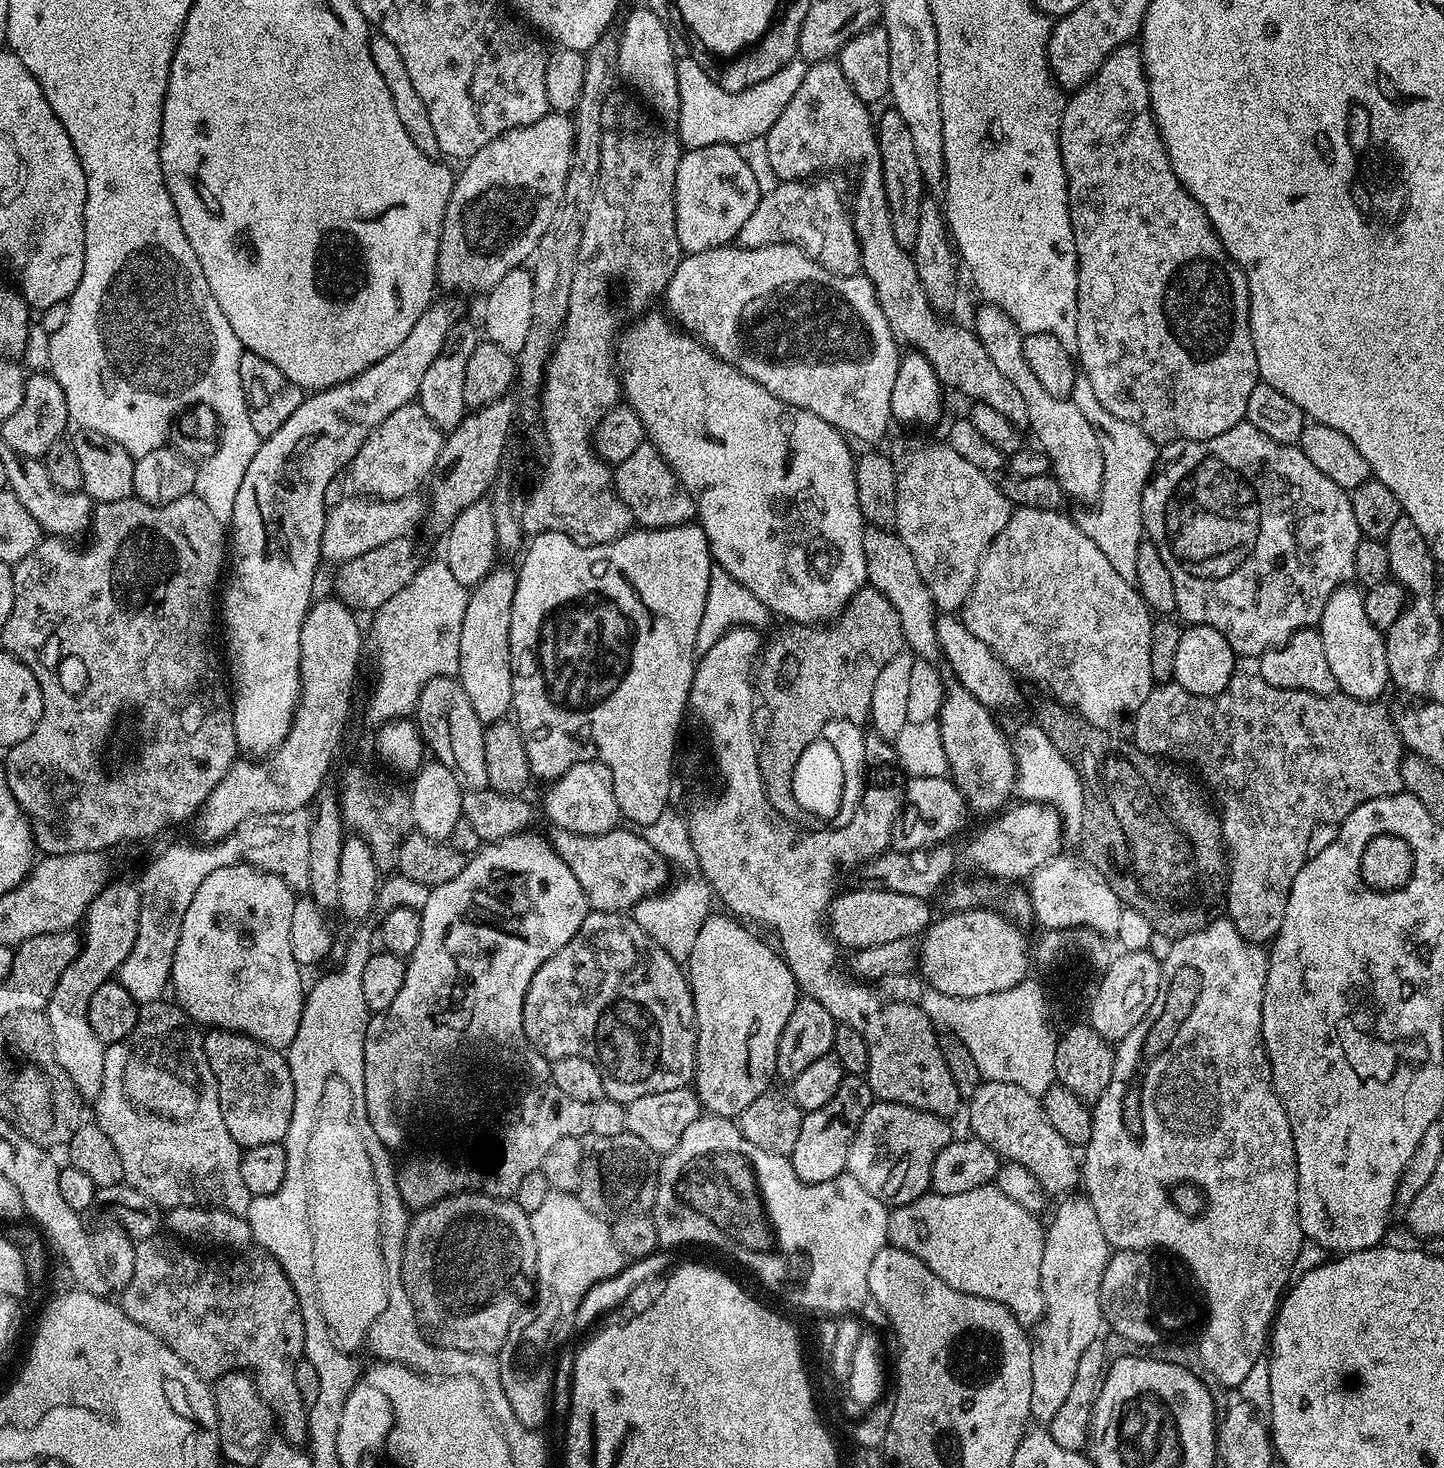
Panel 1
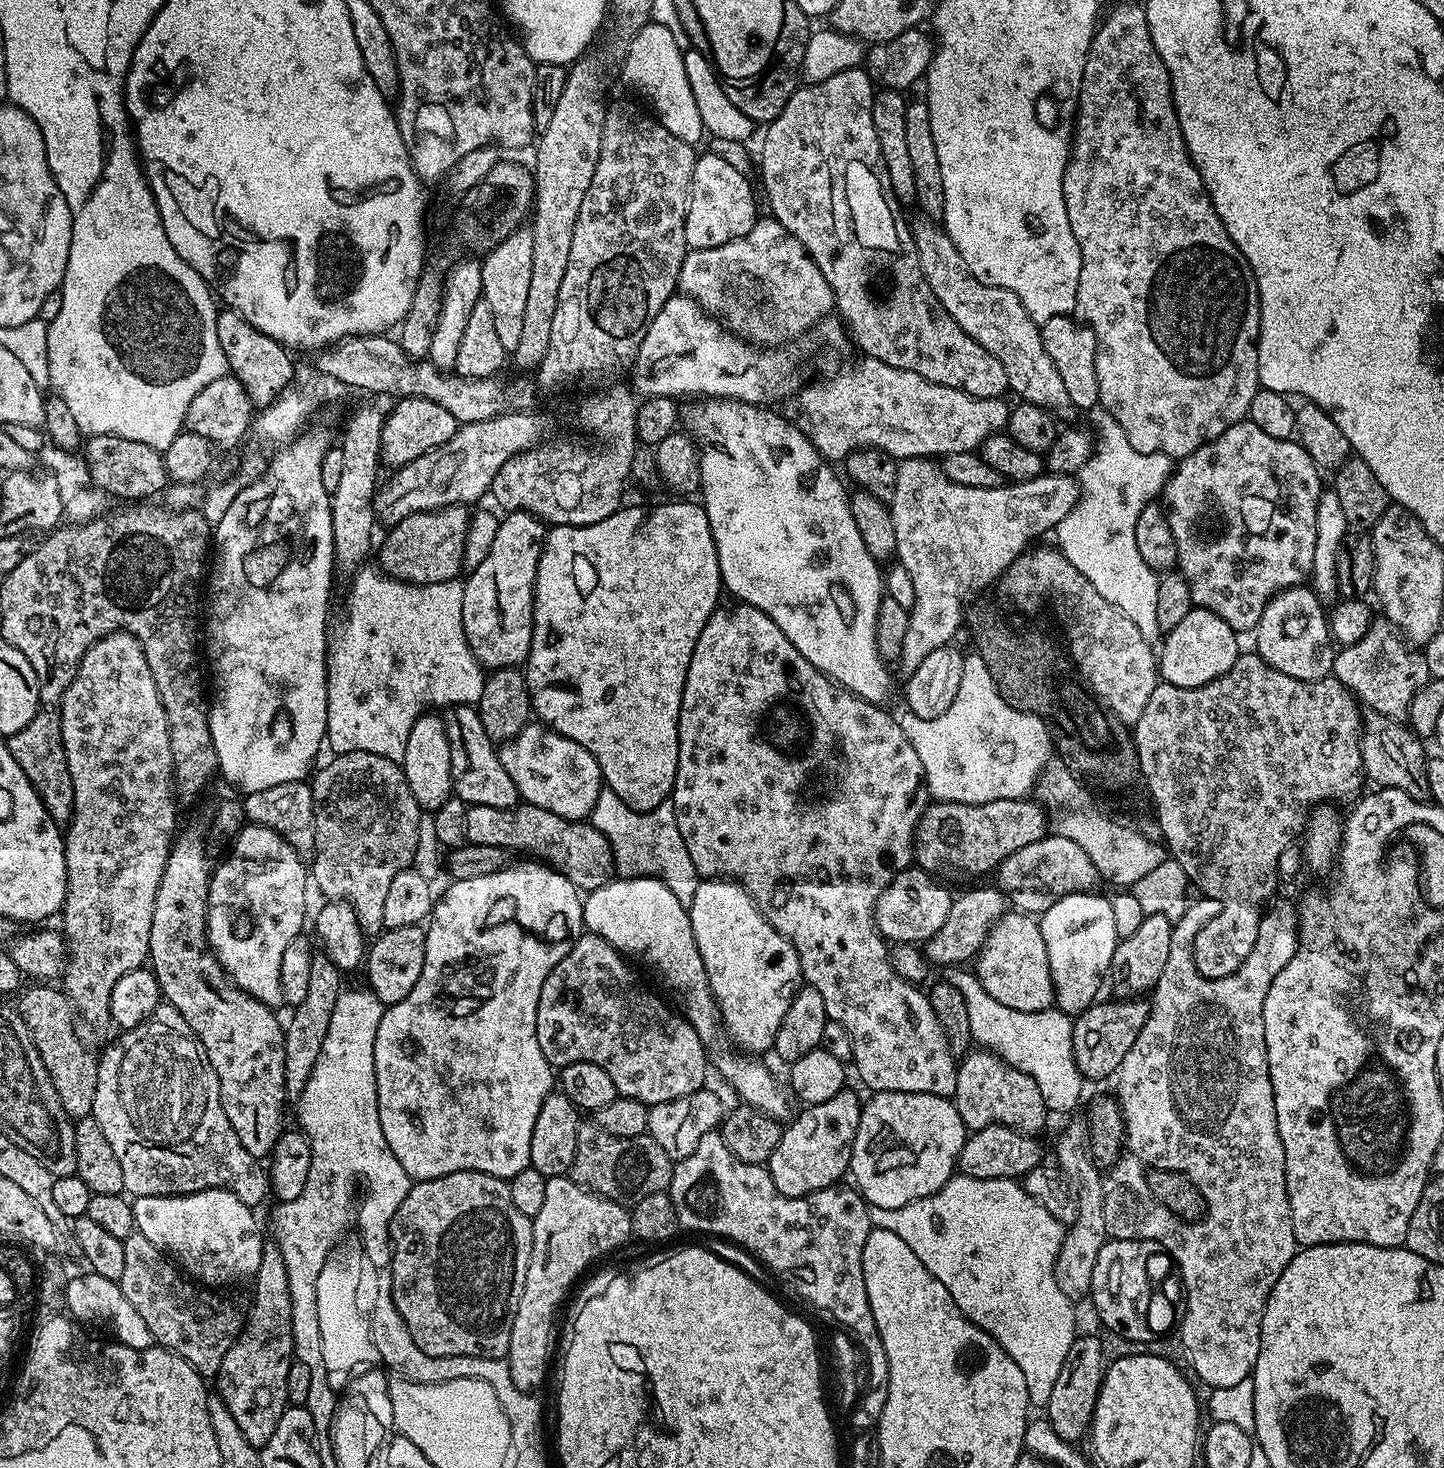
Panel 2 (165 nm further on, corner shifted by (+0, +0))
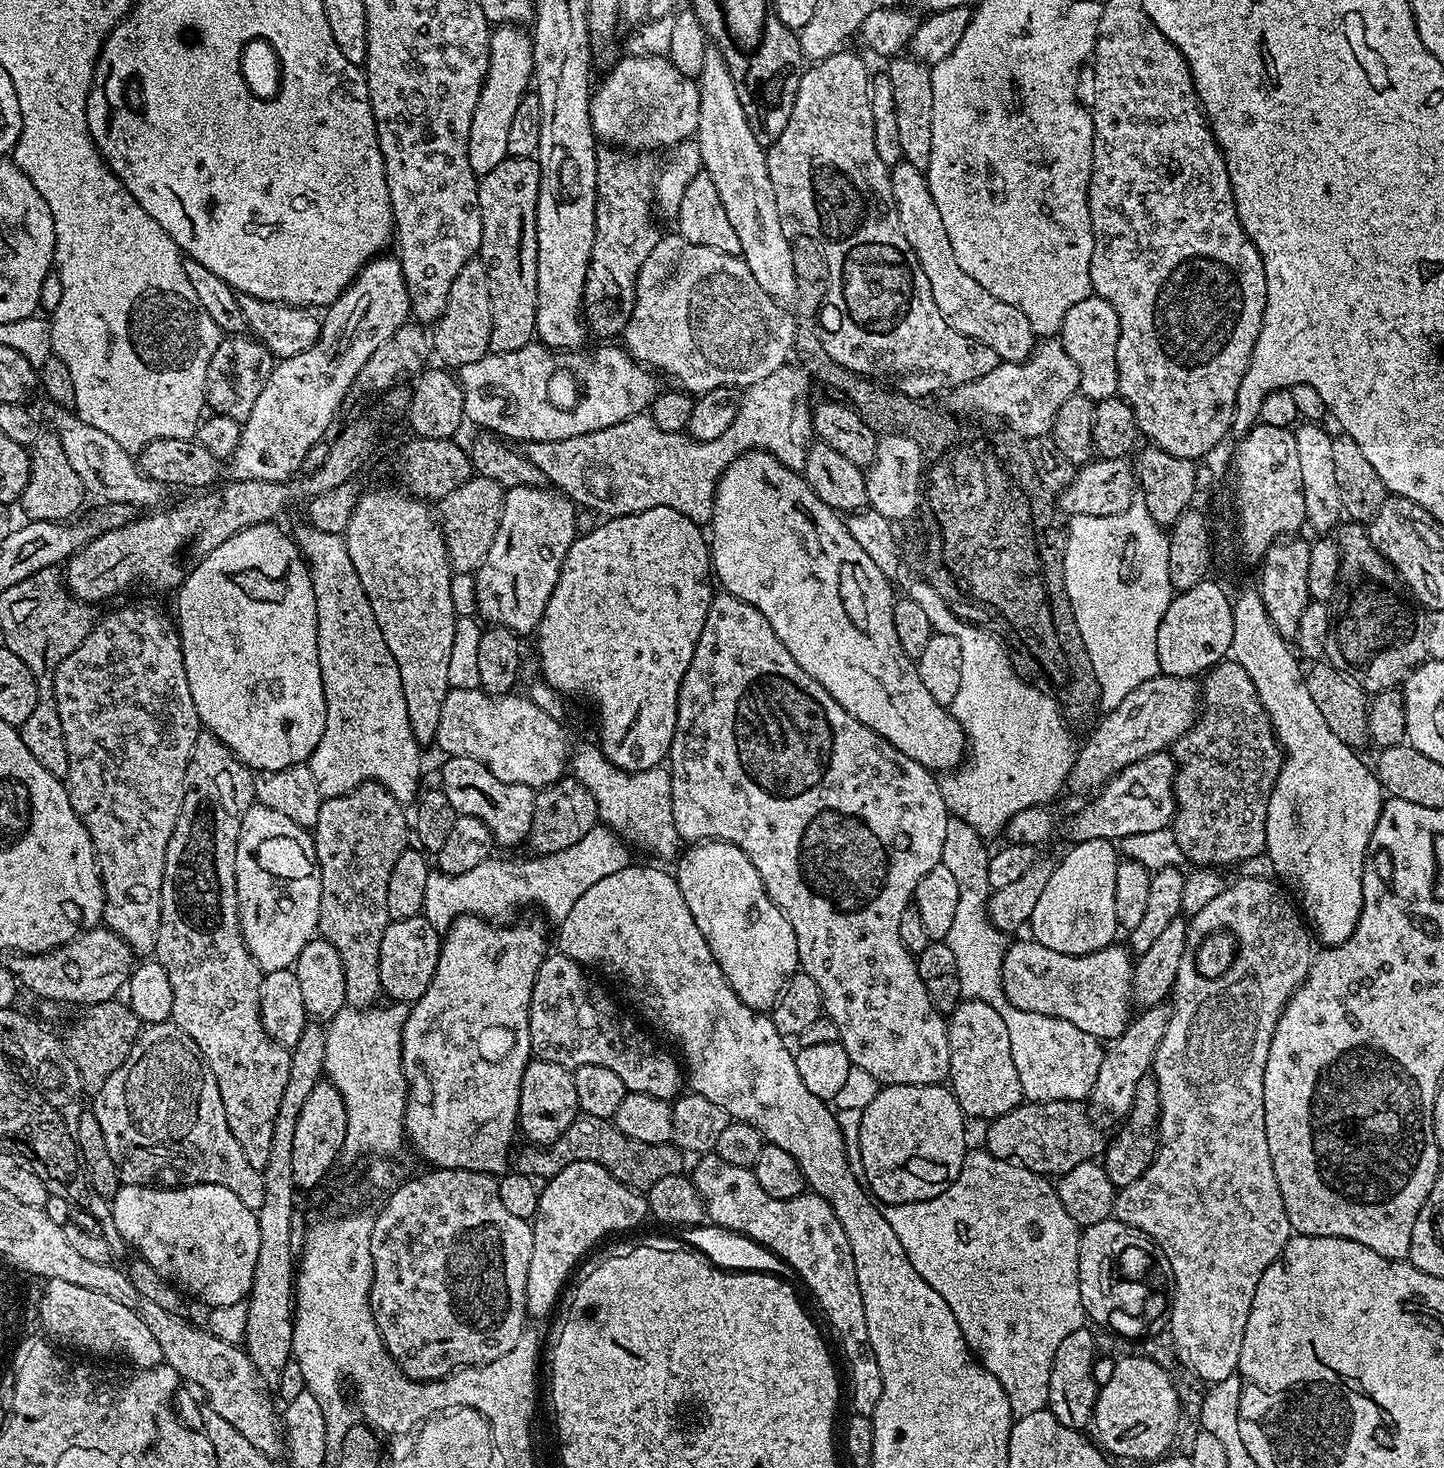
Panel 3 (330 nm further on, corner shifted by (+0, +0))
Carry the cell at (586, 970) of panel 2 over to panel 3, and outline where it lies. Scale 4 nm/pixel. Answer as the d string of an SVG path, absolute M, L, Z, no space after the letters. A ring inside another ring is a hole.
M549 954L538 970L538 978L534 978L534 994L528 1007L530 1022L530 1042L535 1059L554 1062L563 1068L578 1069L582 1066L606 1066L622 1078L622 1082L630 1092L645 1092L659 1100L675 1101L681 1095L686 1084L686 1076L682 1064L664 1048L659 1048L642 1029L636 1025L635 1015L627 1016L616 1005L616 1000L600 984L595 984L587 976L585 965L574 962L563 954Z

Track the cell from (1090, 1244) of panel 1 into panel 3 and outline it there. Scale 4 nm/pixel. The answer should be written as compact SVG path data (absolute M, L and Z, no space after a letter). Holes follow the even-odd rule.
M1167 1003L1155 1004L1152 1008L1143 1009L1137 1020L1136 1017L1129 1019L1128 1028L1118 1039L1111 1041L1104 1048L1102 1066L1098 1066L1098 1078L1094 1078L1090 1097L1091 1111L1101 1121L1120 1122L1127 1117L1134 1102L1134 1090L1138 1090L1139 1080L1142 1075L1151 1073L1152 1063L1158 1046L1162 1042L1162 1034L1166 1034L1166 1026L1170 1022L1171 1013L1172 1009Z

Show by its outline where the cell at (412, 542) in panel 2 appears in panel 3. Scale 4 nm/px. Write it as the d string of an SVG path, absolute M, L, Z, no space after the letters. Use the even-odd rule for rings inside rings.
M473 474L469 480L462 482L462 486L458 486L458 490L438 501L438 520L448 542L448 561L452 563L453 573L475 573L482 566L486 554L490 554L494 534L498 534L498 522L502 518L505 491L502 485L494 482L494 478Z

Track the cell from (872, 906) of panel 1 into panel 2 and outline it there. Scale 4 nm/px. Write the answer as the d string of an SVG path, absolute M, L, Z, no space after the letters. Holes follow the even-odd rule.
M909 866L886 886L886 890L882 890L875 914L876 925L885 940L892 944L920 944L942 930L942 922L946 922L946 914L950 914L954 896L936 878L919 866Z

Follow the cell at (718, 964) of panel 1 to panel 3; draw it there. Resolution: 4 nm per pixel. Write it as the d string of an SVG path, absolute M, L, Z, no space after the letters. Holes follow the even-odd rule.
M701 840L679 853L674 875L734 994L756 1012L771 1013L786 982L799 969L800 959L794 930L782 909L769 898L754 862L730 842Z

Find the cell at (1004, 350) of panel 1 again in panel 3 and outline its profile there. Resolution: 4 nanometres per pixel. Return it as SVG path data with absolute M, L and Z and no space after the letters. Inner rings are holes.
M901 160L891 165L888 177L902 234L906 234L906 242L910 242L910 250L914 250L918 258L918 266L922 266L922 274L926 274L926 282L930 282L938 314L942 314L942 318L946 318L946 322L958 330L958 334L990 346L990 350L994 350L1001 361L1019 364L1027 360L1038 343L1036 331L1030 326L1026 314L1018 310L1018 306L1010 306L1010 302L994 298L990 290L978 286L978 282L974 282L974 278L970 278L970 274L958 266L958 258L954 258L954 246L950 246L950 238L946 238L942 214L938 214L934 194L930 194L925 169L910 166L910 162Z

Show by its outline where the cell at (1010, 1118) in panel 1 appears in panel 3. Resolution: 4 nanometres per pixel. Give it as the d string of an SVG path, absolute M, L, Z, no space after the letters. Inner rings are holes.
M964 998L947 1017L946 1023L950 1050L947 1083L965 1117L977 1116L983 1122L991 1122L1019 1108L1024 1100L1022 1082L1018 1082L1018 1070L1010 1054L1010 1033L1006 1030L1006 1022L1002 1022L1002 1014L986 1002Z

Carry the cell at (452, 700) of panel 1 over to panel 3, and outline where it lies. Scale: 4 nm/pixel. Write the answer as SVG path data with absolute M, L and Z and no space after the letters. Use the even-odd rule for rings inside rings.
M448 756L445 761L440 768L440 776L444 779L442 787L457 814L486 822L501 849L512 848L515 844L523 845L528 839L534 818L536 792L521 784L504 784L473 756Z

